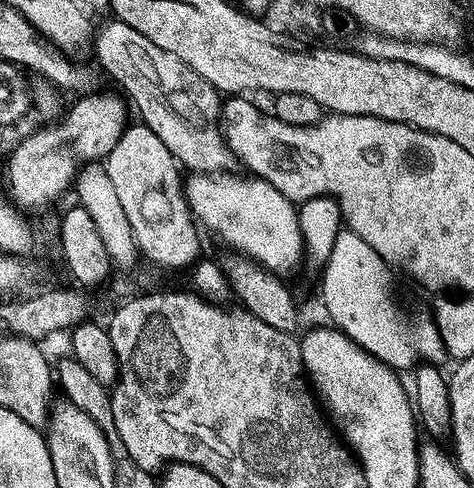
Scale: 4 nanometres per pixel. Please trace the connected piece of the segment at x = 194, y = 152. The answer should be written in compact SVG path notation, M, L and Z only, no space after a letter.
M113 18L111 22L97 30L94 36L94 55L96 51L96 59L101 67L99 70L104 70L121 87L119 90L130 100L135 114L137 111L144 118L141 119L143 126L158 133L158 141L162 141L162 145L170 149L181 168L189 167L187 170L192 173L231 172L235 168L232 166L237 166L238 160L228 148L224 132L220 130L218 120L222 106L221 92L212 87L210 81L206 81L206 77L194 73L194 69L190 69L186 61L174 57L174 53L166 53L166 49L158 49L158 45L150 41L150 37L142 37L138 29L130 29L130 25L118 18Z

